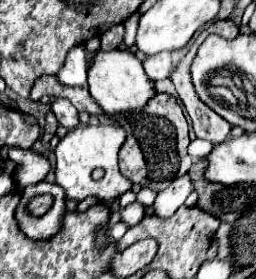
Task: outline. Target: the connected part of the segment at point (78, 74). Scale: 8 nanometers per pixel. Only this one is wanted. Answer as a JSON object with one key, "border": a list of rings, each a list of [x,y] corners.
{"border":[[[77,45],[69,51],[65,65],[57,73],[57,77],[61,79],[63,85],[69,85],[69,87],[83,87],[85,85],[85,79],[87,79],[85,55],[87,55],[87,51],[83,49],[83,45]]]}

